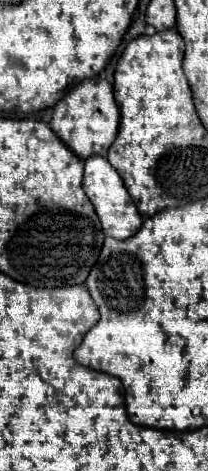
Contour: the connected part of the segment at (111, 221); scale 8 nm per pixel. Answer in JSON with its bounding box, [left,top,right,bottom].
[83,155,143,239]

